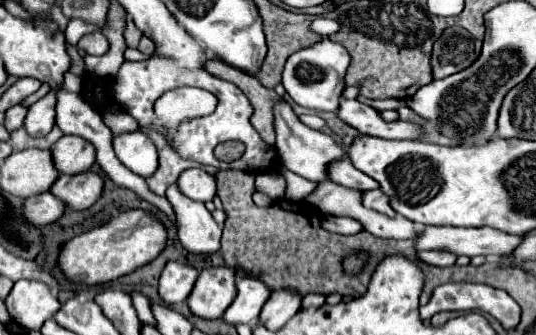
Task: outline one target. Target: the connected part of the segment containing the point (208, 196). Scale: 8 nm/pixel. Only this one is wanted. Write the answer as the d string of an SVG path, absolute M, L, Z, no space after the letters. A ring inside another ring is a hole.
M189 168L185 170L179 180L179 190L191 198L191 200L199 200L199 202L209 202L213 200L215 192L217 192L217 182L215 176L209 174L203 168Z

